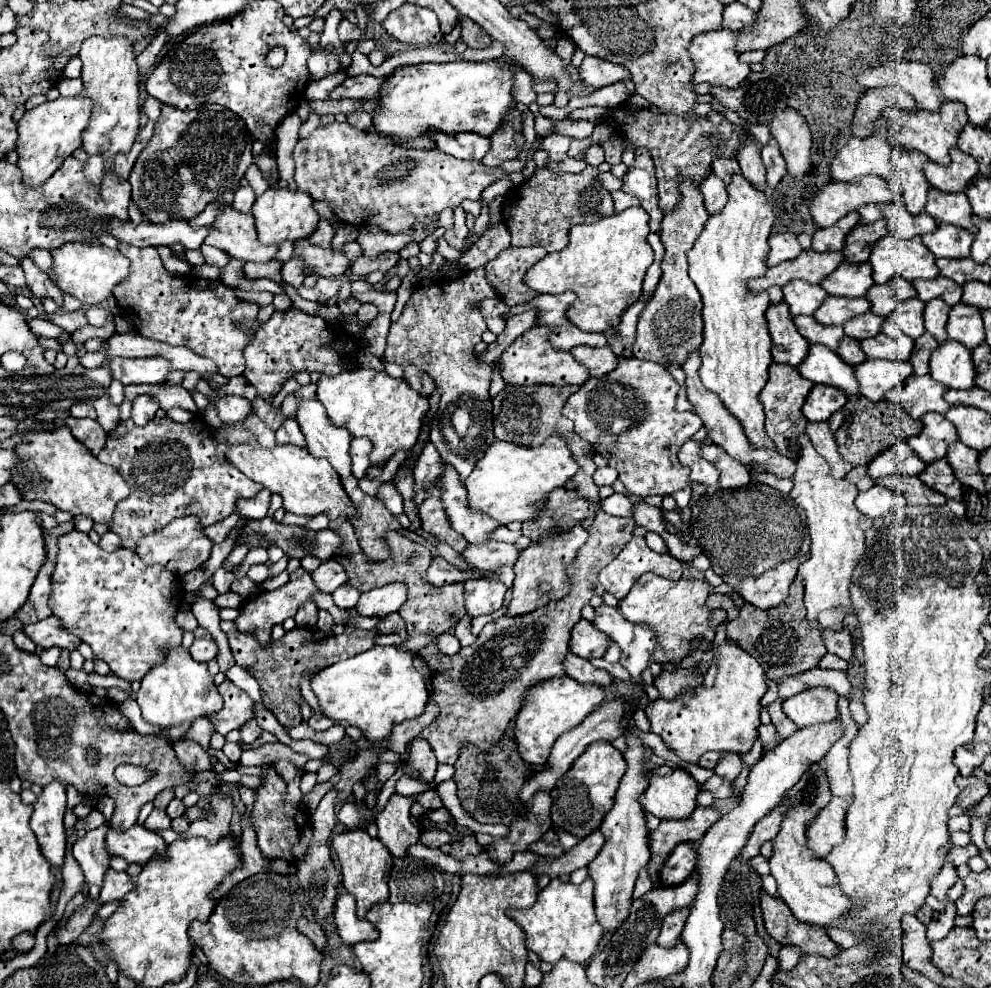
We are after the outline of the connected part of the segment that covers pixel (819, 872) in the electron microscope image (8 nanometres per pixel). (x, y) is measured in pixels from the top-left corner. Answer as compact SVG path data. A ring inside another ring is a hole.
M819 762L813 764L813 768L803 772L801 780L791 790L787 790L785 796L795 796L795 808L791 808L787 816L783 816L783 824L777 836L771 840L773 842L773 856L769 858L771 876L777 880L777 892L781 900L791 908L795 918L799 918L801 922L829 928L831 924L835 924L835 920L839 920L853 908L853 902L851 898L847 898L847 894L841 892L835 870L805 846L807 824L811 824L811 820L819 814L819 808L825 808L833 796L829 790L829 776L825 768Z

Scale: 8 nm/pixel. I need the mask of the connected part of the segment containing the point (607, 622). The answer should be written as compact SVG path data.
M601 604L595 608L595 628L605 632L609 638L613 638L621 648L621 664L629 670L633 676L633 682L643 684L641 672L649 668L649 658L655 648L655 636L653 630L645 624L631 624L627 622L621 612L613 606Z

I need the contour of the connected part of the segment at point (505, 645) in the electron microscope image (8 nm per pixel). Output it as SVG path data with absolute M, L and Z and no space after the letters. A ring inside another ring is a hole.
M599 508L595 524L587 530L587 542L575 558L575 564L567 570L567 576L571 576L571 588L565 598L549 602L545 608L525 616L501 616L489 622L477 642L461 648L455 656L439 652L435 644L427 644L413 654L415 668L423 676L431 698L441 710L441 714L419 734L421 740L431 744L439 764L453 766L465 746L477 746L479 752L493 748L519 712L523 694L541 680L565 674L563 658L569 652L571 628L581 620L581 608L591 600L591 596L603 594L597 576L601 568L617 558L627 540L633 538L633 528L633 518L611 516Z

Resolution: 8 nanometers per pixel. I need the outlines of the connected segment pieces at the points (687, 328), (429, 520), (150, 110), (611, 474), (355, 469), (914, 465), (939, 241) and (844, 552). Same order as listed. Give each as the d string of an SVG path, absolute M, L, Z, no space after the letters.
M683 178L683 200L677 204L671 214L667 214L661 222L661 242L665 246L665 258L661 262L663 276L655 294L647 300L639 320L637 320L637 336L633 346L633 356L639 360L649 360L663 364L683 364L691 352L699 350L703 342L703 318L701 318L701 296L695 284L689 280L687 274L687 250L693 248L695 240L705 228L709 218L701 192L691 184L691 180Z
M431 496L427 498L421 506L419 506L419 518L421 518L421 528L427 530L430 534L435 534L439 540L443 540L445 544L449 544L458 553L461 553L467 546L467 542L463 539L447 522L443 504L439 496Z
M149 96L143 104L142 110L147 117L156 122L161 113L161 103L157 99Z
M611 466L597 468L595 474L593 474L593 482L595 482L597 486L611 486L615 480L617 480L617 470L611 468Z
M353 438L349 456L351 456L351 472L355 478L363 478L367 468L369 468L369 452L371 452L371 442L367 438Z
M899 440L899 444L893 444L891 448L885 448L875 460L869 464L869 476L873 480L889 476L889 474L905 474L905 476L917 476L925 468L923 460L915 456L915 452L909 448L905 440Z
M939 224L935 232L923 236L923 244L935 254L935 258L969 258L973 234L955 228L953 224Z
M803 434L799 436L799 446L801 446L801 456L797 460L797 472L793 476L795 480L795 486L791 490L791 498L793 502L805 510L805 516L807 516L807 526L809 526L809 534L811 534L811 556L807 562L803 562L799 566L799 574L803 576L805 580L805 608L807 608L807 618L813 620L817 618L817 614L821 610L829 610L833 606L849 606L851 612L853 606L851 606L851 600L849 600L849 584L851 584L851 576L853 576L853 570L859 562L859 558L863 556L863 550L865 550L865 530L873 526L873 522L861 514L853 500L857 498L857 488L855 484L851 484L849 480L835 480L831 474L829 474L829 468L827 468L827 462L823 460L823 456L819 456L811 444L811 440Z

